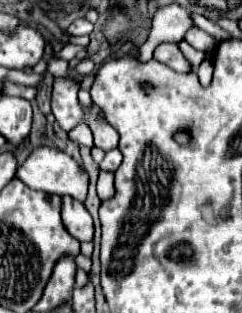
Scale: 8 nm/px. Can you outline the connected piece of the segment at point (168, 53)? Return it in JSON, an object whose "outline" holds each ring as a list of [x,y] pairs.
{"outline":[[[164,42],[160,46],[156,46],[154,50],[154,58],[158,62],[164,62],[166,66],[170,66],[176,72],[190,72],[190,64],[186,62],[186,58],[182,56],[182,52],[178,50],[176,44],[172,42]]]}

